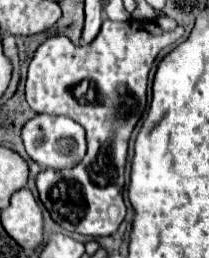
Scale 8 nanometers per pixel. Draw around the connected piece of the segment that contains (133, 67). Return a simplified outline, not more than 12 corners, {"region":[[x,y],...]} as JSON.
{"region":[[105,20],[29,64],[29,106],[87,132],[83,162],[39,172],[65,230],[115,234],[129,138],[157,54],[183,26]]}

